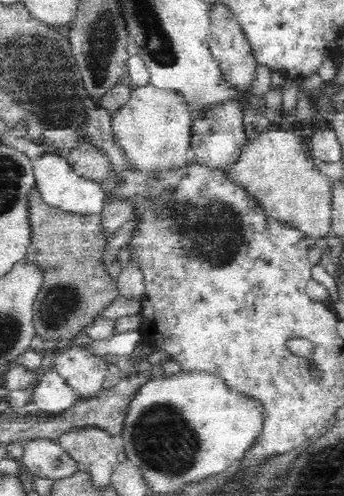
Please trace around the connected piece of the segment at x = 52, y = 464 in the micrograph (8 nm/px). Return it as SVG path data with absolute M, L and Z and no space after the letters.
M37 437L24 443L22 465L32 476L62 480L81 471L80 460L57 439Z

